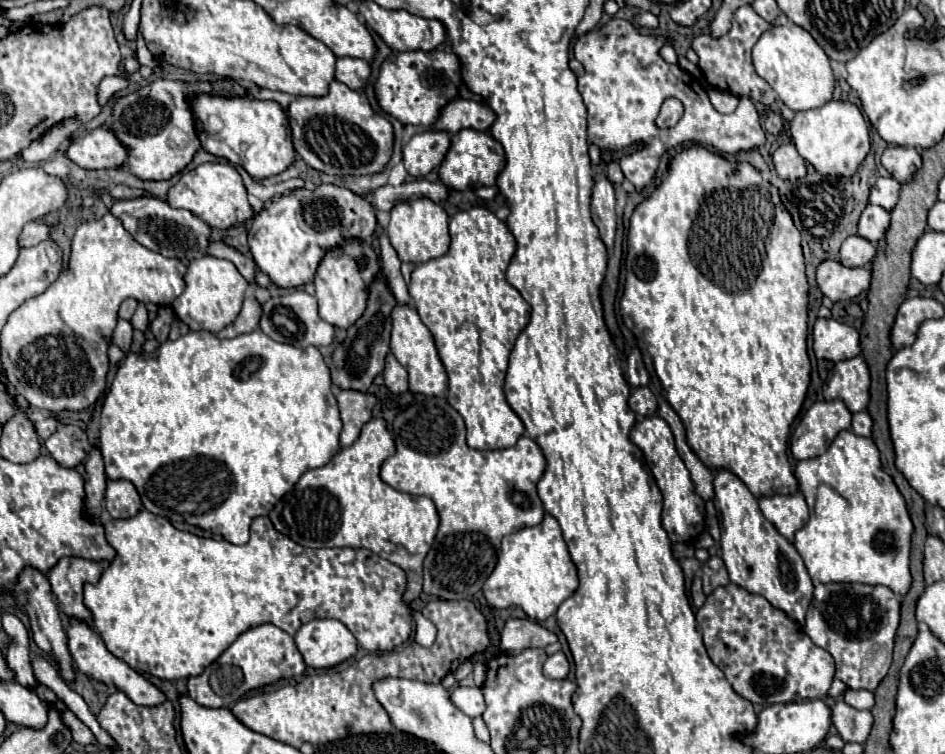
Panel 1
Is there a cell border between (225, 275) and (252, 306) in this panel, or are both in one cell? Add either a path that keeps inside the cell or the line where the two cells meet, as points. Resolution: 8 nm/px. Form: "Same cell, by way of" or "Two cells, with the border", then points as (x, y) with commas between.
Two cells, with the border (216, 334), (237, 318), (237, 315), (241, 312), (246, 292), (251, 287)

